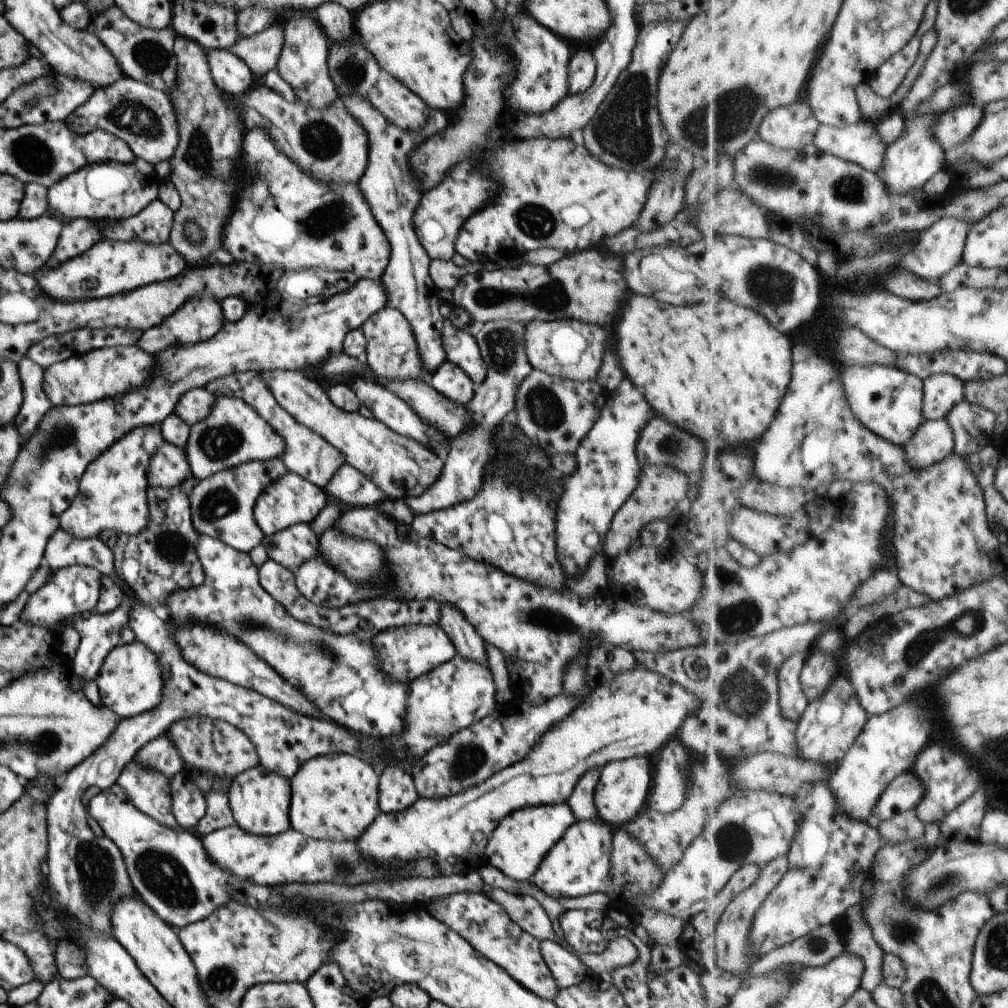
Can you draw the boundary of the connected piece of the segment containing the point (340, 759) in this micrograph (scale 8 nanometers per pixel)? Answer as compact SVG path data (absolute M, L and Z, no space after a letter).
M327 754L307 760L290 779L289 819L292 830L308 838L358 840L381 813L379 773L358 755Z

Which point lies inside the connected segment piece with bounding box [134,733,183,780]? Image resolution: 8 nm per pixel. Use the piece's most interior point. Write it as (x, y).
(160, 755)

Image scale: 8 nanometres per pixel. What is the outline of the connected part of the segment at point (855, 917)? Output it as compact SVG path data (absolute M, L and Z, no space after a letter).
M858 904L848 909L851 931L845 939L847 950L863 957L866 962L863 987L873 993L886 980L885 959L888 954L876 940L874 929L867 921L865 907Z

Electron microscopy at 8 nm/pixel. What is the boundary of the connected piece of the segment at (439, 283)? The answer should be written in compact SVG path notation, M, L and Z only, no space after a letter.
M518 256L509 257L509 259L499 260L496 264L494 262L480 262L469 263L464 267L456 266L453 261L445 260L431 260L429 264L429 275L432 282L439 288L439 290L453 292L456 284L468 273L480 272L480 270L494 270L497 268L512 267L519 262L516 261Z

